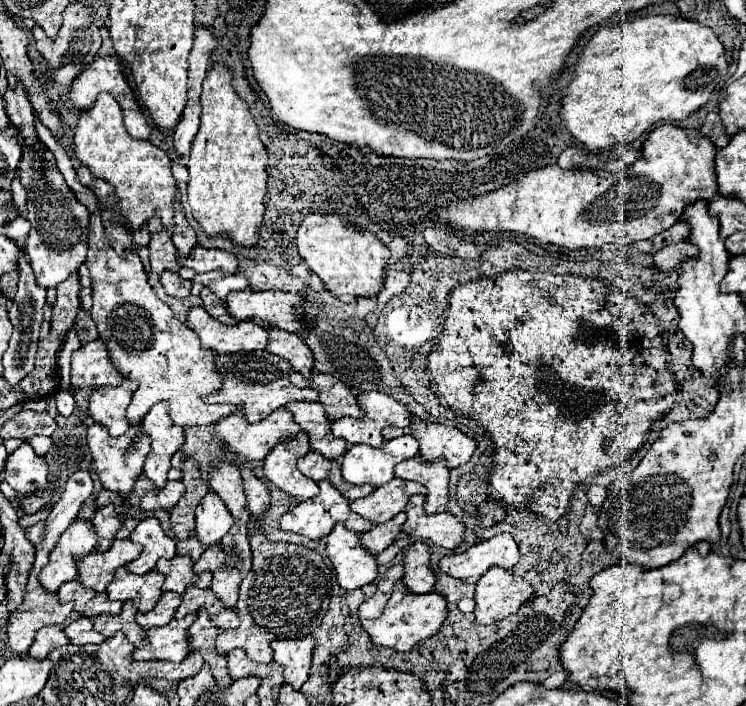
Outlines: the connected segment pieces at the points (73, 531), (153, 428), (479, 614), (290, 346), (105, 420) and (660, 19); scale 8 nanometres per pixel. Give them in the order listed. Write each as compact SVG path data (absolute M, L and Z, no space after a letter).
M74 520L50 552L48 564L40 572L40 584L56 592L60 584L76 580L78 562L96 546L96 534L88 520Z
M158 402L150 408L142 420L142 428L152 446L150 454L146 456L144 476L154 482L154 488L162 488L170 470L170 458L184 444L184 430L174 426L164 402Z
M492 566L476 584L474 620L494 624L518 612L520 604L532 598L532 586L524 578Z
M259 318L250 319L254 324L261 326L270 334L266 350L284 358L286 362L292 364L292 368L296 372L300 372L304 378L312 376L312 366L314 366L314 358L310 348L304 344L304 340L300 340L296 334L292 332L284 332L284 330L276 330L274 326L270 326L267 322Z
M124 380L120 386L100 386L92 392L88 404L88 416L106 426L112 436L124 434L130 424L126 422L126 408L130 404L132 394L136 392L136 384L132 380Z
M632 16L612 27L600 28L578 56L572 80L560 102L562 126L584 144L586 150L602 150L628 144L648 132L660 120L676 122L704 106L710 92L726 76L728 62L716 34L702 24L678 16Z

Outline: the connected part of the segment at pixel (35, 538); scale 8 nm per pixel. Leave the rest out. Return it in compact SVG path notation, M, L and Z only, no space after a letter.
M38 522L38 524L30 526L30 528L26 528L26 538L28 538L30 544L36 546L36 544L40 544L44 540L44 526L46 526L46 522Z

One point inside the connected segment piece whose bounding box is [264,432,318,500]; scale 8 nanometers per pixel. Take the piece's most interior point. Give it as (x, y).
(280, 468)

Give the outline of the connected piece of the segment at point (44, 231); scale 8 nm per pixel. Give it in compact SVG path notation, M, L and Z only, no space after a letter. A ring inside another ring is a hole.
M16 80L14 86L8 84L6 92L2 94L6 114L10 122L24 134L24 150L22 160L18 164L20 182L28 192L28 220L32 224L30 236L26 240L26 256L30 260L30 266L34 270L36 282L42 288L56 288L60 282L64 282L70 274L78 272L80 264L86 260L88 250L88 208L80 204L70 188L66 186L62 174L56 168L52 152L46 150L44 156L38 156L38 148L42 148L42 142L38 140L38 134L34 130L34 110L32 104L26 98L24 86L20 86L20 80Z

